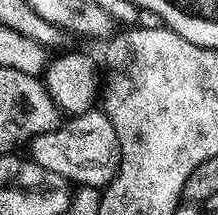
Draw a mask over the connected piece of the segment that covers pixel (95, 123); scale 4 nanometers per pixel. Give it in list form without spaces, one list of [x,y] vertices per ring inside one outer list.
[[[101,110],[71,115],[66,121],[50,132],[35,136],[28,148],[29,155],[41,168],[52,170],[52,174],[60,174],[71,185],[99,190],[105,188],[118,173],[120,156],[118,135],[112,122],[108,122],[106,113]]]

